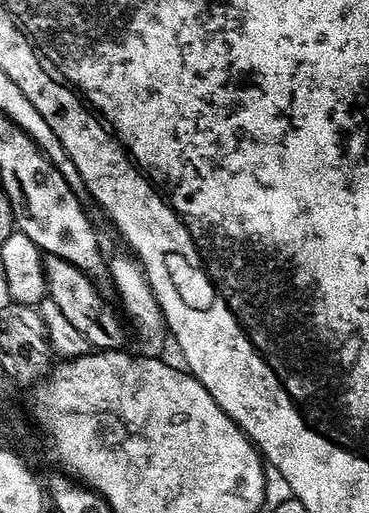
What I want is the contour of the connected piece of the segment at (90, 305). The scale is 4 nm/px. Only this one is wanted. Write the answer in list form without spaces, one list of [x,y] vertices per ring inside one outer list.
[[[46,255],[42,260],[42,268],[46,278],[47,296],[56,301],[56,306],[63,311],[65,319],[89,341],[91,348],[117,351],[125,344],[122,343],[126,339],[126,331],[122,328],[123,316],[116,310],[113,302],[110,304],[102,300],[91,276],[76,265],[64,261],[64,257],[55,255]]]

